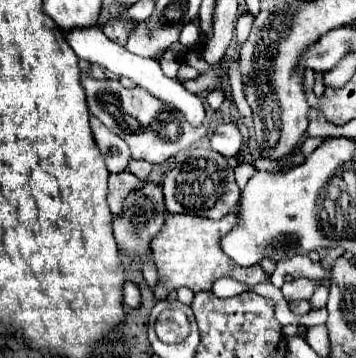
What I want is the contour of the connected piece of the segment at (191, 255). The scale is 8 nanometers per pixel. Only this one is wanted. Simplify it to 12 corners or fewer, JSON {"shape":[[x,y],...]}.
{"shape":[[169,214],[151,242],[155,298],[181,286],[211,290],[229,274],[247,286],[269,282],[221,250],[239,224]]}

